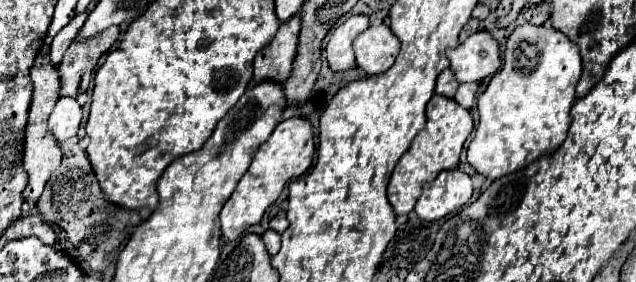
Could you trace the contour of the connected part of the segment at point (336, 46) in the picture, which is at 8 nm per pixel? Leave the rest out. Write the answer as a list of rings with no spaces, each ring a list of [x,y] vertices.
[[[348,16],[338,28],[332,30],[326,44],[326,60],[332,72],[344,72],[356,66],[352,42],[368,28],[366,16]]]

